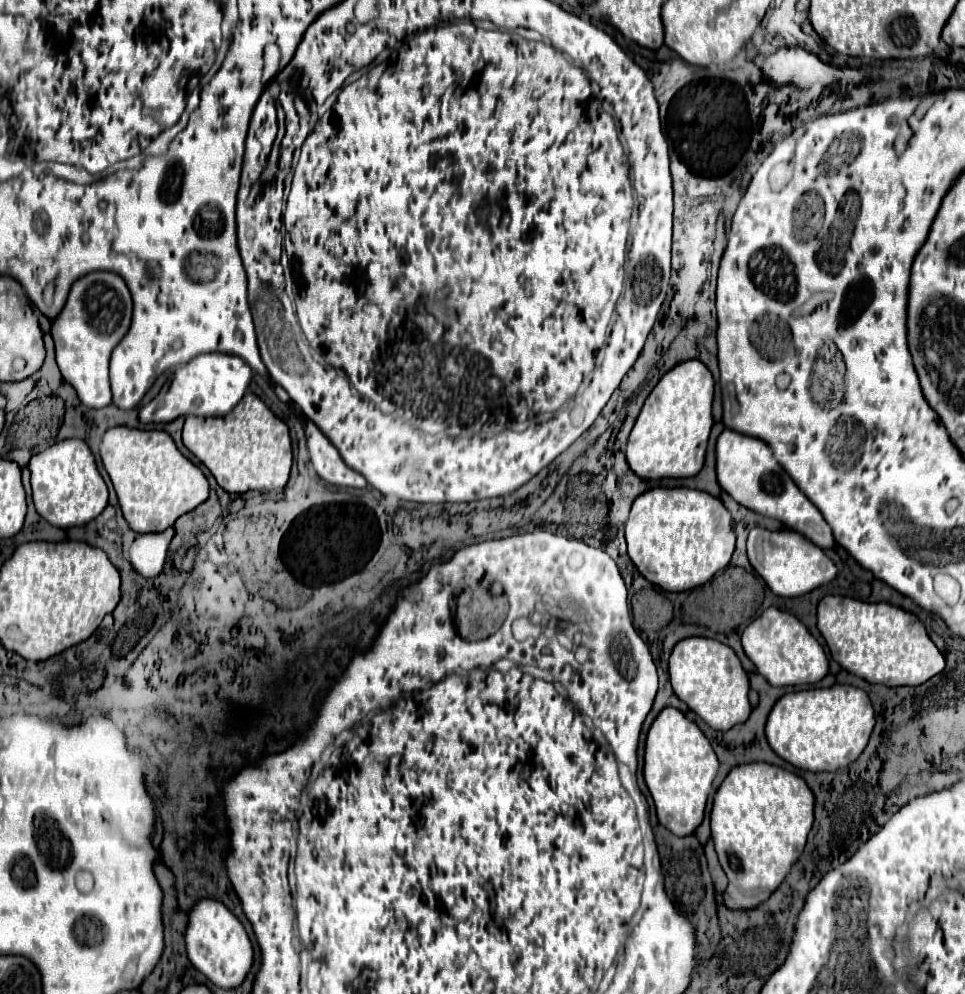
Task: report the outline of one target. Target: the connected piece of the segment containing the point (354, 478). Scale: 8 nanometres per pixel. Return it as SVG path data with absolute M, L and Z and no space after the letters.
M317 425L307 427L307 447L311 453L311 463L317 475L328 485L337 487L365 487L363 475L345 465L335 445L317 429Z

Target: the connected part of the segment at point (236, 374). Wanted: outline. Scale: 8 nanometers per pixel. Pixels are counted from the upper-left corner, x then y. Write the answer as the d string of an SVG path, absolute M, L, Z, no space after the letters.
M205 353L181 365L173 377L163 385L159 395L139 411L141 423L171 423L181 415L213 415L229 413L243 397L251 381L251 367L233 355Z

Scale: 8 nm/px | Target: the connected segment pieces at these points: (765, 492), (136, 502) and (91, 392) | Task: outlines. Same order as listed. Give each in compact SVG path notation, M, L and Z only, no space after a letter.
M725 429L717 439L717 479L721 489L727 491L739 505L759 515L779 519L781 523L805 535L809 541L823 549L833 547L835 541L829 525L823 521L823 515L799 491L787 471L773 459L771 449L763 441L747 435L737 435L735 431Z
M113 427L103 435L101 459L119 497L123 517L135 533L165 531L209 497L207 477L177 449L165 431Z
M93 271L77 279L69 291L67 303L51 323L55 341L55 357L61 375L71 383L83 405L101 409L111 403L109 357L131 325L131 295L125 281L117 273Z

